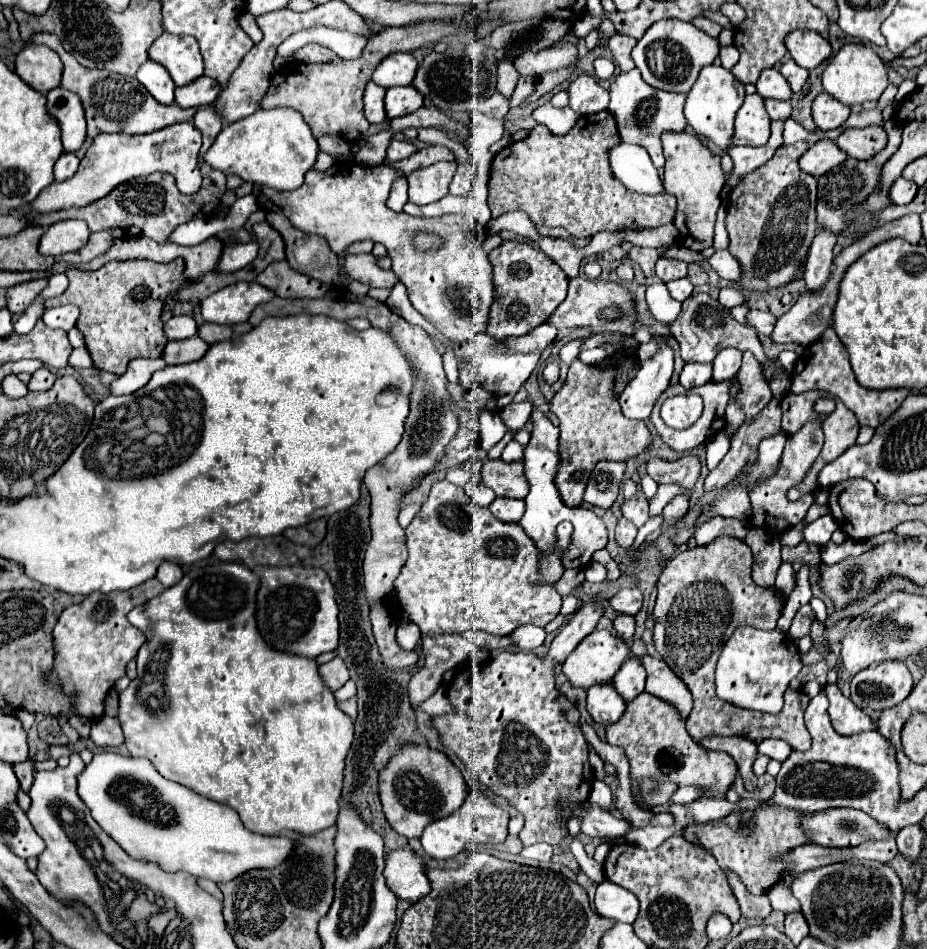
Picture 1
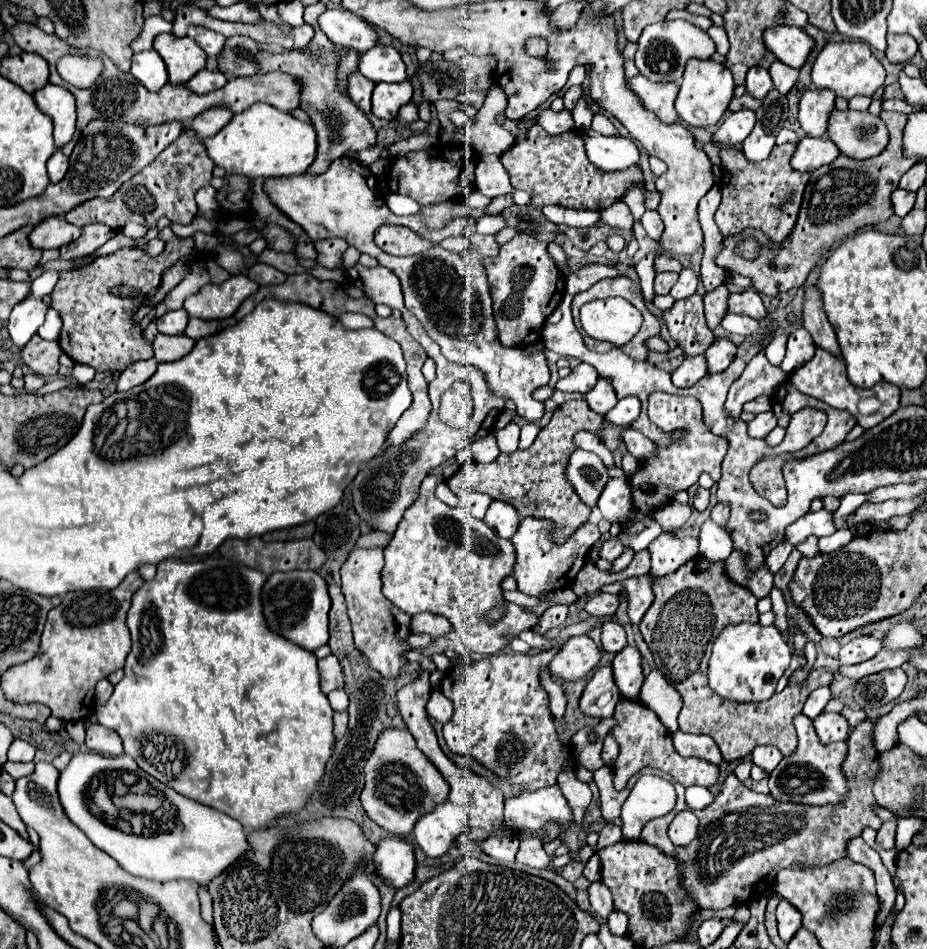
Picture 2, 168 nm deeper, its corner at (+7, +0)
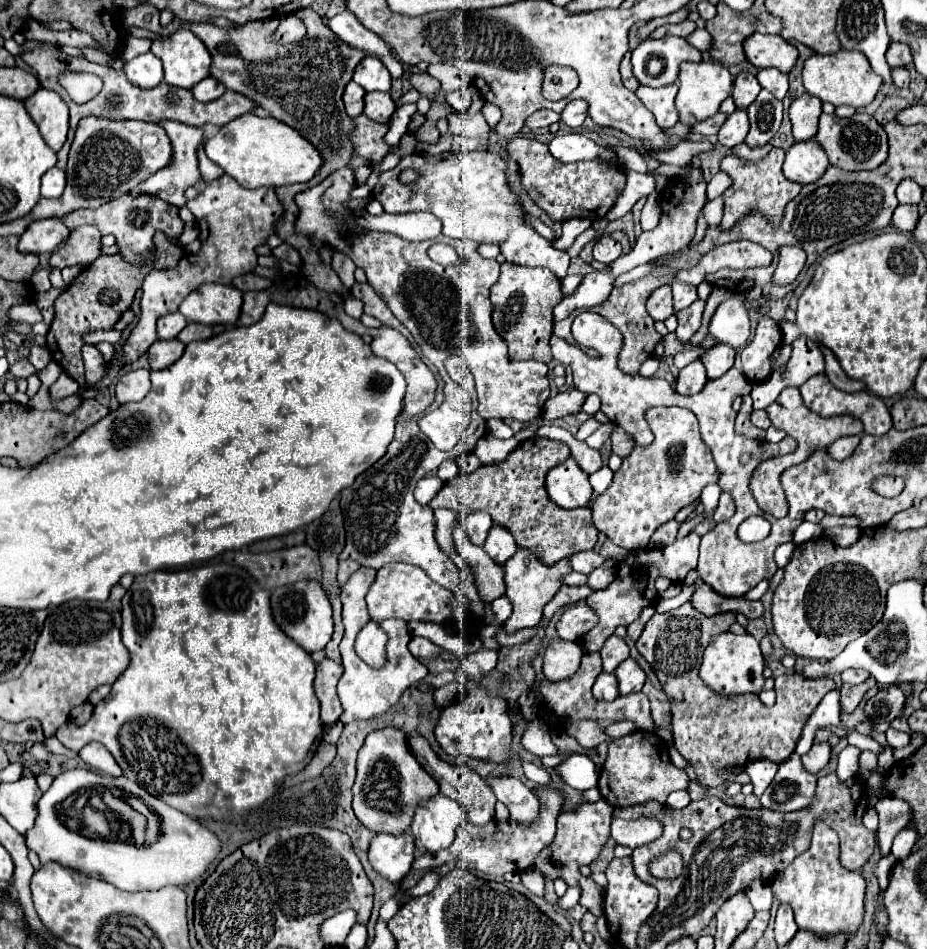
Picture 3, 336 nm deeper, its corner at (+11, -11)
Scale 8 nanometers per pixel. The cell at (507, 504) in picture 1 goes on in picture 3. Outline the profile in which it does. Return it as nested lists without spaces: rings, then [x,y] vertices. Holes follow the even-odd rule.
[[[494,523],[488,531],[486,543],[484,543],[484,551],[500,565],[504,565],[516,551],[516,541],[512,539],[512,533],[506,527],[500,527],[498,523]]]

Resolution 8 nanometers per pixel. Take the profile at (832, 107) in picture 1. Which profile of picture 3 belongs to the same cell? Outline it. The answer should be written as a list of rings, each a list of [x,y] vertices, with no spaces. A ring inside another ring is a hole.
[[[808,93],[792,101],[790,121],[792,121],[792,135],[796,141],[814,139],[820,113],[822,113],[822,101]]]

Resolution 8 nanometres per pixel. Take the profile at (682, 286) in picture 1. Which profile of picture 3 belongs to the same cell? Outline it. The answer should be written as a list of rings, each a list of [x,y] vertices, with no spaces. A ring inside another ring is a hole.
[[[672,283],[672,291],[674,291],[674,311],[682,311],[688,305],[692,305],[698,295],[696,295],[696,287],[688,285],[688,283]]]

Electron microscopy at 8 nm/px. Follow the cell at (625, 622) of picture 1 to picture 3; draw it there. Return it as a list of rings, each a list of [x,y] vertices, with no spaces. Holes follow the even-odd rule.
[[[612,635],[606,639],[600,655],[602,655],[602,669],[612,673],[624,659],[628,659],[628,645],[624,643],[624,639]]]

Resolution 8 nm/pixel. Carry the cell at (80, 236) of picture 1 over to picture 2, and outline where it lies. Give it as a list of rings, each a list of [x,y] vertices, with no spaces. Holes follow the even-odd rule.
[[[48,216],[34,226],[28,238],[34,248],[48,250],[48,248],[60,248],[64,244],[74,242],[80,236],[80,232],[82,230],[76,228],[74,224],[68,224],[64,216]]]

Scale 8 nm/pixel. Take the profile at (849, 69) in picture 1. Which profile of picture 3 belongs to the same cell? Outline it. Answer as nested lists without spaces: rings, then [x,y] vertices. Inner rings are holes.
[[[840,49],[834,55],[812,55],[810,59],[806,59],[804,69],[802,69],[802,79],[804,79],[804,87],[810,95],[828,101],[832,105],[852,105],[852,107],[864,107],[868,103],[872,103],[872,99],[876,97],[882,79],[880,75],[876,75],[868,63],[868,59],[860,53],[860,51],[846,51]]]

